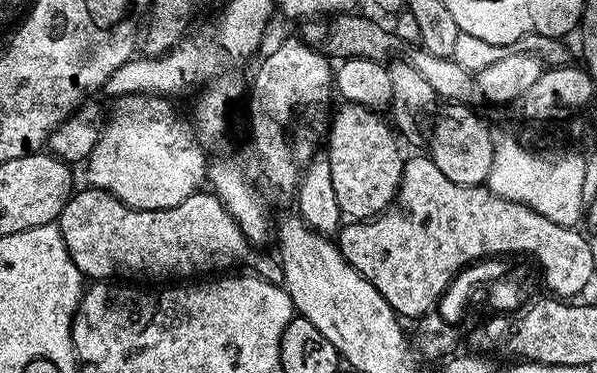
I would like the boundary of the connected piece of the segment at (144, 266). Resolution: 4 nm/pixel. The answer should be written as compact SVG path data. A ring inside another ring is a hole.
M92 188L78 189L63 208L59 225L63 232L63 240L67 244L67 252L71 260L75 260L75 268L89 280L145 280L141 278L169 278L165 280L193 280L198 276L209 276L211 264L225 264L227 254L233 254L239 248L239 240L235 246L221 248L221 232L231 228L231 212L216 194L198 192L187 196L183 204L175 204L175 208L162 210L136 210L123 204L114 194L105 190Z

